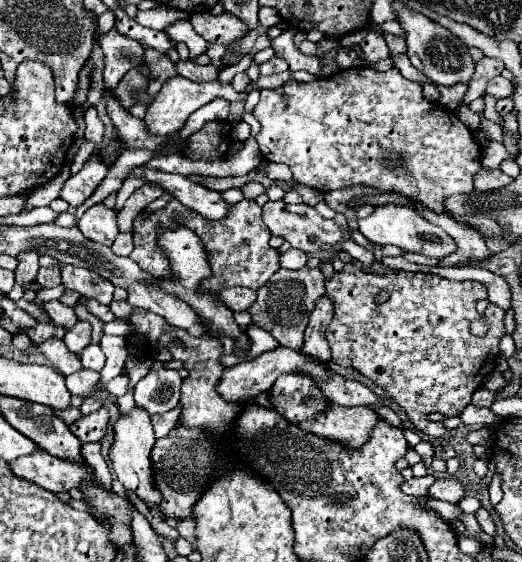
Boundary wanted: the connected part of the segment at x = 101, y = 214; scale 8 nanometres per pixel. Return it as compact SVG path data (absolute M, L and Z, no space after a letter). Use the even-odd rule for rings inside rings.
M94 204L78 220L78 228L88 240L112 246L112 242L114 242L114 238L118 234L116 210L106 208L104 204Z

